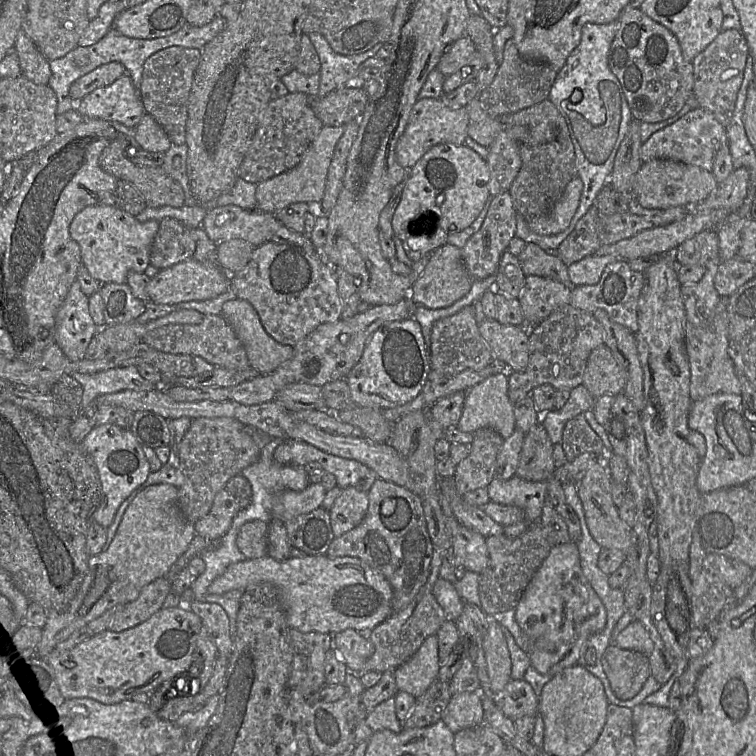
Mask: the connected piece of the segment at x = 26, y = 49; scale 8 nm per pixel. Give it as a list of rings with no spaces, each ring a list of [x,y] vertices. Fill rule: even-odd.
[[[23,29],[17,34],[14,49],[19,57],[22,74],[36,84],[48,85],[51,77],[50,61]]]

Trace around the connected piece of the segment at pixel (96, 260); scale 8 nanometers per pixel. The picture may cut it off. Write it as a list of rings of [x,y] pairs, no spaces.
[[[108,205],[84,208],[70,225],[70,236],[81,250],[82,264],[100,284],[125,284],[128,273],[144,273],[150,265],[150,249],[160,222],[139,222],[136,217]]]

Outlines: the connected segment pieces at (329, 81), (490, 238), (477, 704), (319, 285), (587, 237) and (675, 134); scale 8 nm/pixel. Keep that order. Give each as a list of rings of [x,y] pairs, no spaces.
[[[312,32],[308,36],[321,63],[318,96],[325,96],[333,90],[357,82],[357,73],[361,64],[375,57],[384,44],[378,43],[366,52],[346,56],[336,53],[320,33]]]
[[[509,191],[493,197],[480,229],[474,233],[461,249],[465,267],[472,280],[481,280],[496,274],[502,254],[516,232],[517,211]]]
[[[463,692],[452,695],[442,720],[453,733],[484,723],[480,693]]]
[[[266,242],[256,247],[248,265],[240,272],[231,275],[231,288],[238,299],[248,301],[254,307],[264,329],[274,340],[291,347],[296,346],[318,326],[336,322],[342,315],[334,267],[319,251],[308,253],[302,247],[293,244]]]
[[[593,205],[559,245],[557,257],[566,265],[595,254],[602,245],[596,230],[598,209]]]
[[[695,107],[675,123],[653,133],[641,146],[640,157],[642,163],[653,159],[670,159],[711,172],[716,154],[727,143],[725,127],[711,112]]]

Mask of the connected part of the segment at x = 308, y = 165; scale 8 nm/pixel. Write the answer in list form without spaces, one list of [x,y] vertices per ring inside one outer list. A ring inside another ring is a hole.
[[[344,125],[323,126],[301,161],[295,167],[257,184],[255,194],[256,209],[264,213],[275,214],[279,210],[297,202],[318,206],[324,195],[328,169],[335,146],[343,133]]]

